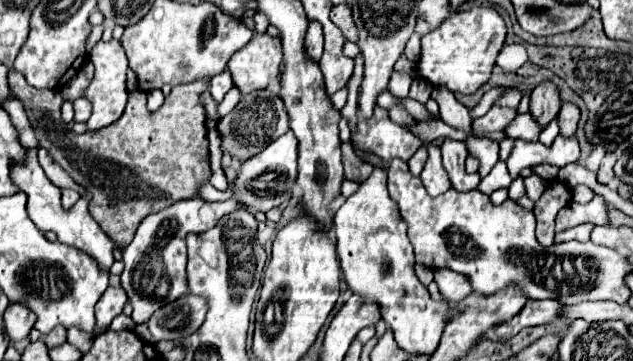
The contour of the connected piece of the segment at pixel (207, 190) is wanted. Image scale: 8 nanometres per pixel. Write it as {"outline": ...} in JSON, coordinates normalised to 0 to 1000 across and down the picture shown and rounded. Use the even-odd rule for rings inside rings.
{"outline":[[[325,507],[316,518],[314,546],[325,560],[355,557],[368,546],[368,532],[363,524],[348,529],[340,524],[332,507]]]}

